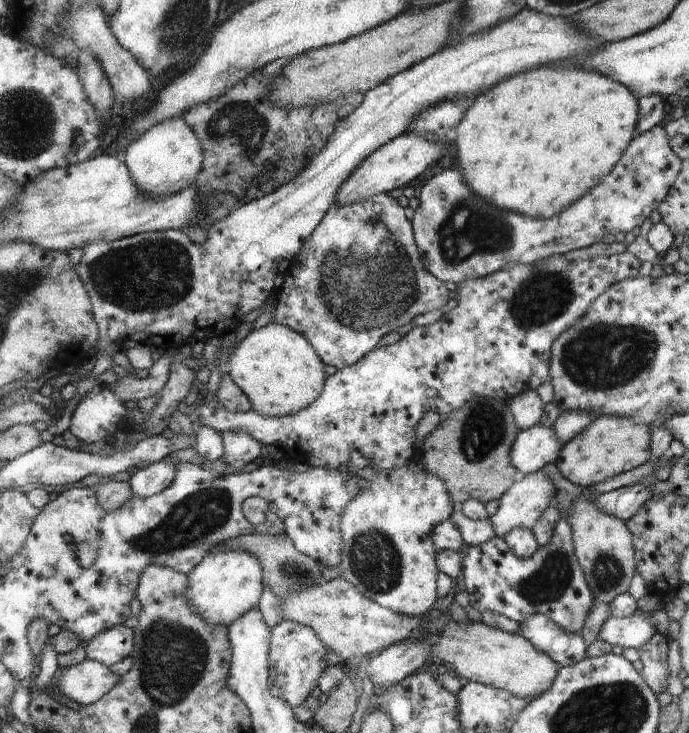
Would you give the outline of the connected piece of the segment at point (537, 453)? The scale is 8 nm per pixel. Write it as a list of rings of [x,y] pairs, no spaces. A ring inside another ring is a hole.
[[[536,425],[536,428],[520,430],[515,440],[511,460],[519,476],[541,470],[544,464],[556,461],[563,444],[556,438],[553,427]]]

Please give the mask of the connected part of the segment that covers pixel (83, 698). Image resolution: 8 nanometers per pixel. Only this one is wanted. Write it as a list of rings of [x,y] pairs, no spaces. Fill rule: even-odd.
[[[86,659],[81,664],[61,669],[57,687],[66,698],[88,707],[107,695],[120,680],[108,666]]]

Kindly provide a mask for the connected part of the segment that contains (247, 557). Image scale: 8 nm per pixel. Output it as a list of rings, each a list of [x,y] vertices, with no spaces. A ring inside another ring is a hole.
[[[212,548],[187,575],[187,600],[207,622],[228,626],[259,607],[265,590],[262,580],[263,571],[256,556],[241,550]]]

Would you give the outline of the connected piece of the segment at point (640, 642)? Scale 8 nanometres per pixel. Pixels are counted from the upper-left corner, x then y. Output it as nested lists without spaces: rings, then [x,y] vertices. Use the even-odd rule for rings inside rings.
[[[609,617],[599,633],[600,641],[610,645],[640,649],[653,638],[656,629],[645,617]]]

